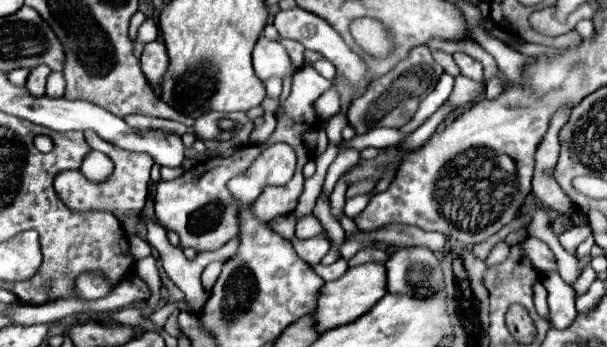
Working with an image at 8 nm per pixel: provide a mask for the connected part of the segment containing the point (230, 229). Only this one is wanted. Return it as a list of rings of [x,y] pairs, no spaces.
[[[243,146],[233,156],[227,158],[213,158],[201,162],[187,170],[183,176],[175,180],[161,180],[157,184],[155,196],[155,216],[161,226],[173,230],[181,236],[181,248],[195,248],[197,252],[203,250],[219,250],[231,238],[239,234],[239,204],[231,198],[227,190],[227,180],[235,174],[243,174],[253,160],[259,156],[259,146]]]

